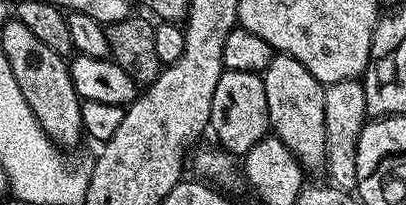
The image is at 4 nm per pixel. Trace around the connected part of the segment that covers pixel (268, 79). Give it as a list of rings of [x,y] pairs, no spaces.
[[[275,54],[268,69],[261,72],[264,97],[268,97],[268,117],[273,138],[284,141],[303,168],[321,168],[326,162],[324,133],[324,93],[326,87],[300,61],[291,55]]]

